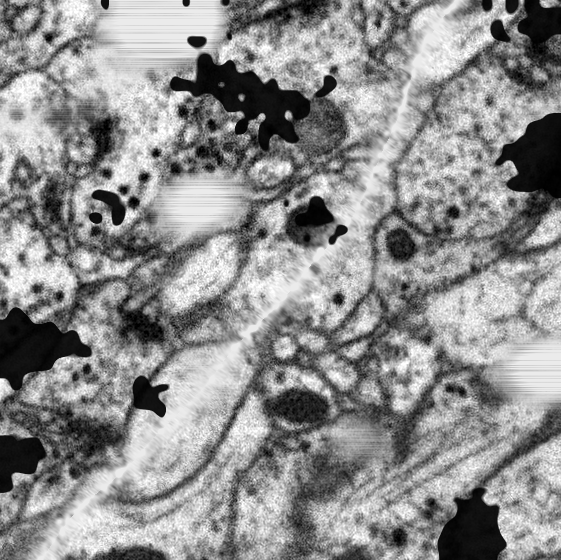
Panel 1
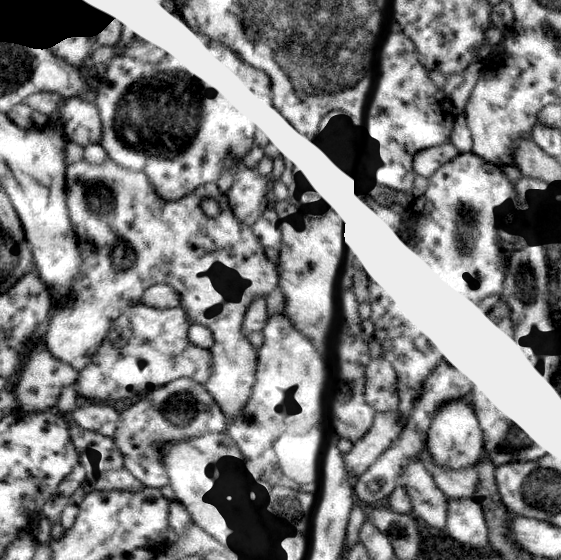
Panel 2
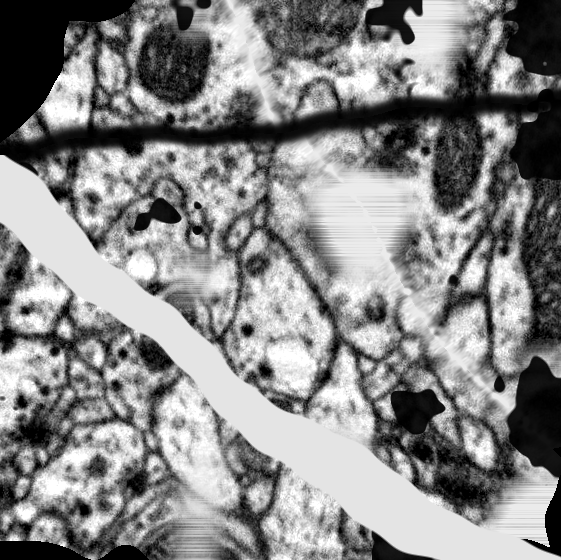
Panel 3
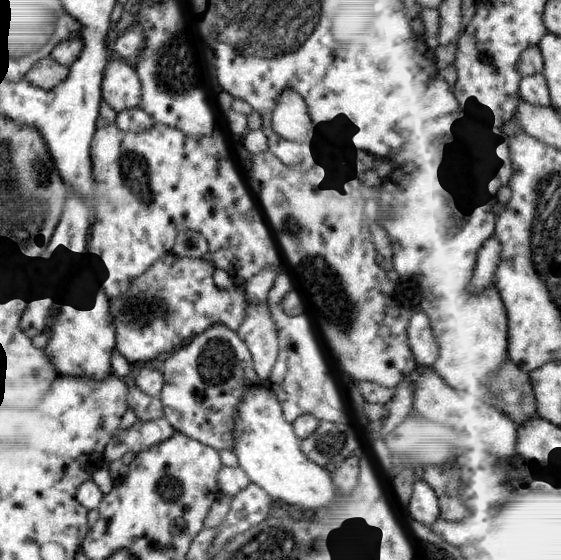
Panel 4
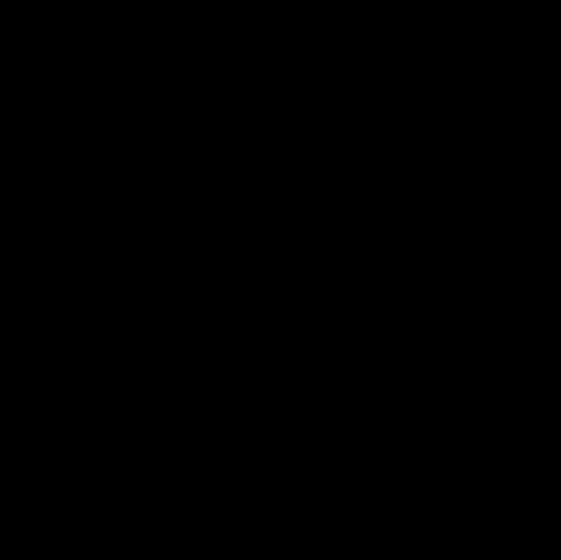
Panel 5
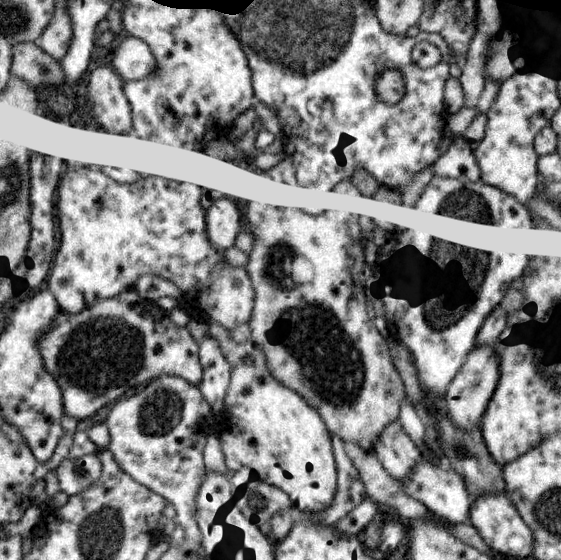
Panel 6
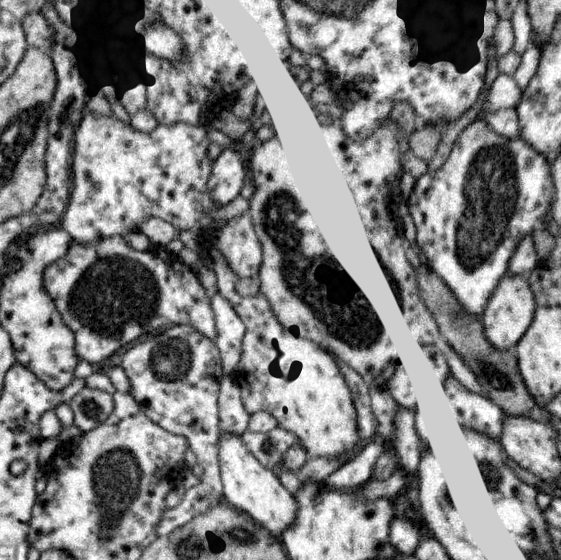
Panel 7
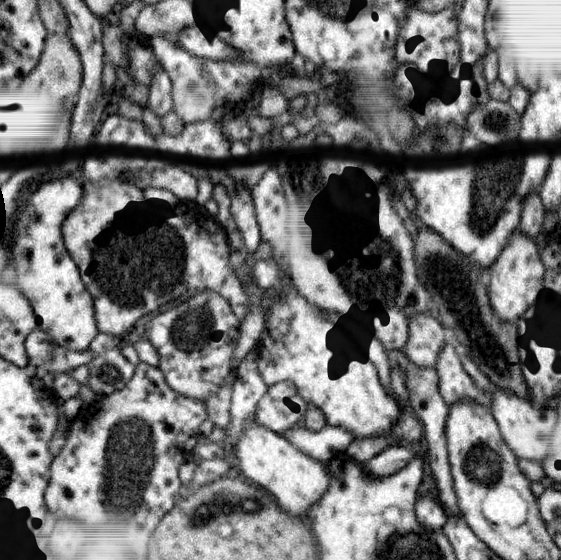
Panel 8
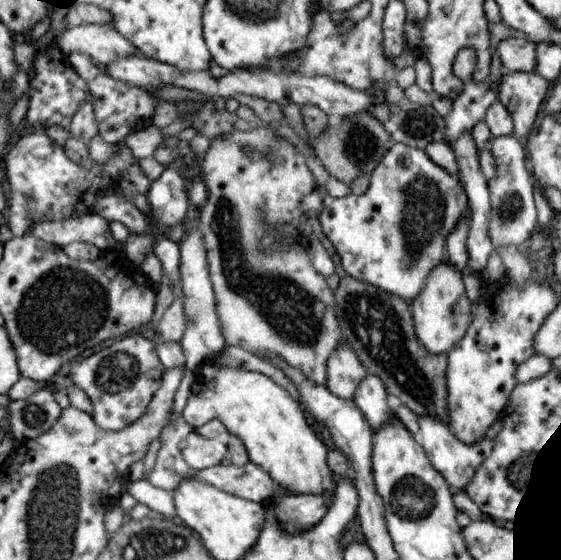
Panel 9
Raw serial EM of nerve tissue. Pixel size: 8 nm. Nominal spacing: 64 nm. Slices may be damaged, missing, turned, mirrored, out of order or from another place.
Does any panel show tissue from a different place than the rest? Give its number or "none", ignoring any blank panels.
1

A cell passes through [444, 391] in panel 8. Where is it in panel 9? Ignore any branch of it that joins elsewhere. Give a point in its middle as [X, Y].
[370, 396]

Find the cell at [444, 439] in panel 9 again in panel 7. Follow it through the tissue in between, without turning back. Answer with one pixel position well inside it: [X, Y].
[530, 444]

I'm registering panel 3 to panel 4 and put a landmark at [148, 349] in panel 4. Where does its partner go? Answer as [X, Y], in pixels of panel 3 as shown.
[96, 326]

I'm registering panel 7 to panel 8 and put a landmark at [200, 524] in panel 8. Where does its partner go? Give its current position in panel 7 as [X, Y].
[191, 551]

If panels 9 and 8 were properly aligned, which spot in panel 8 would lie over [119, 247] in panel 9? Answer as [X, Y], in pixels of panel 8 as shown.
[197, 195]

